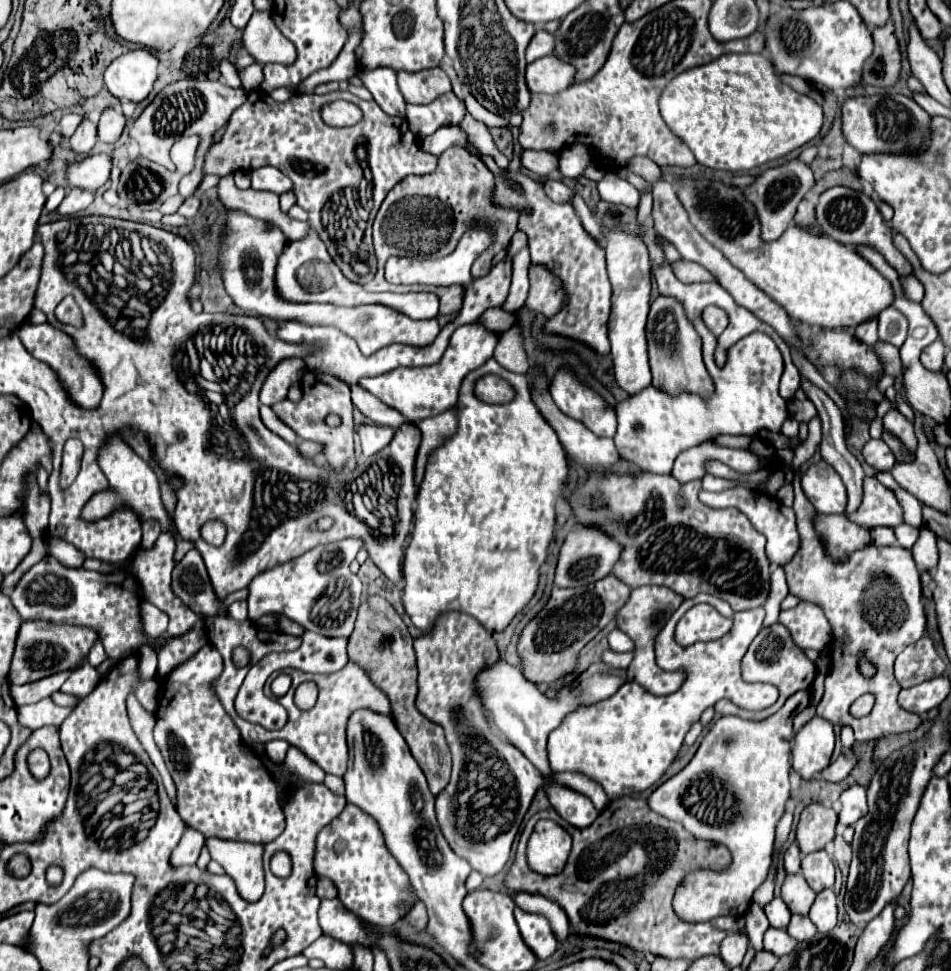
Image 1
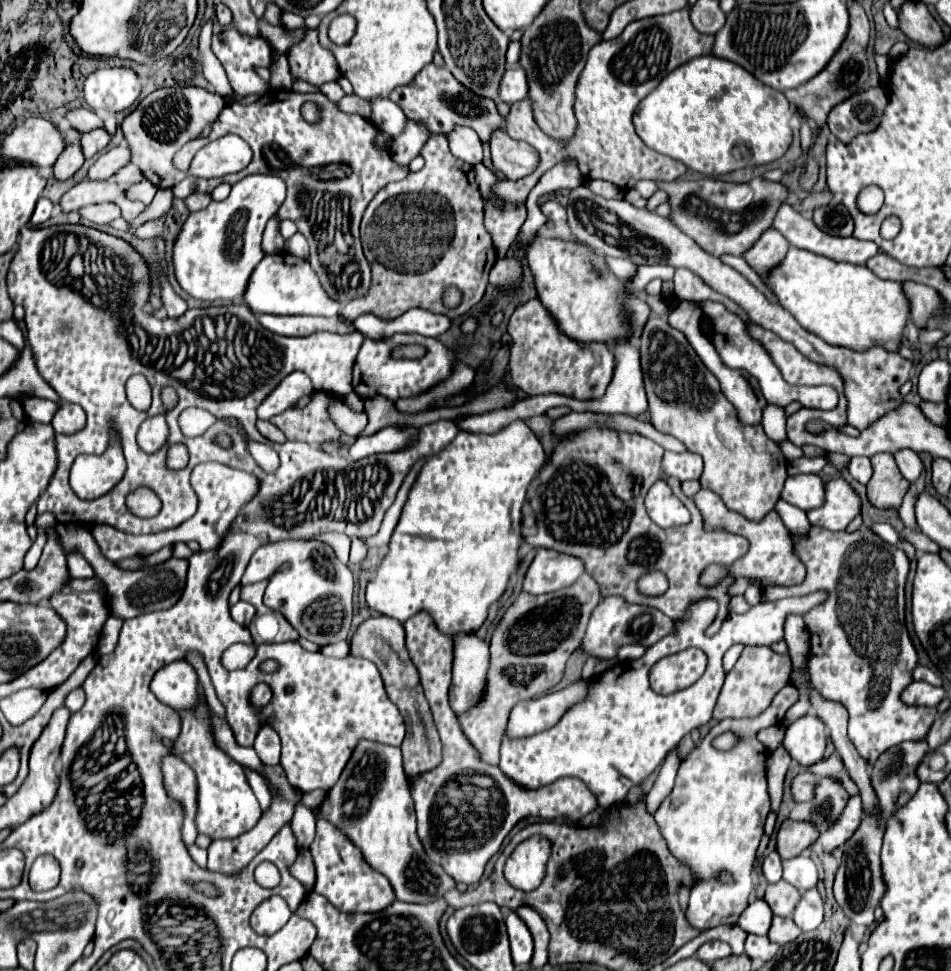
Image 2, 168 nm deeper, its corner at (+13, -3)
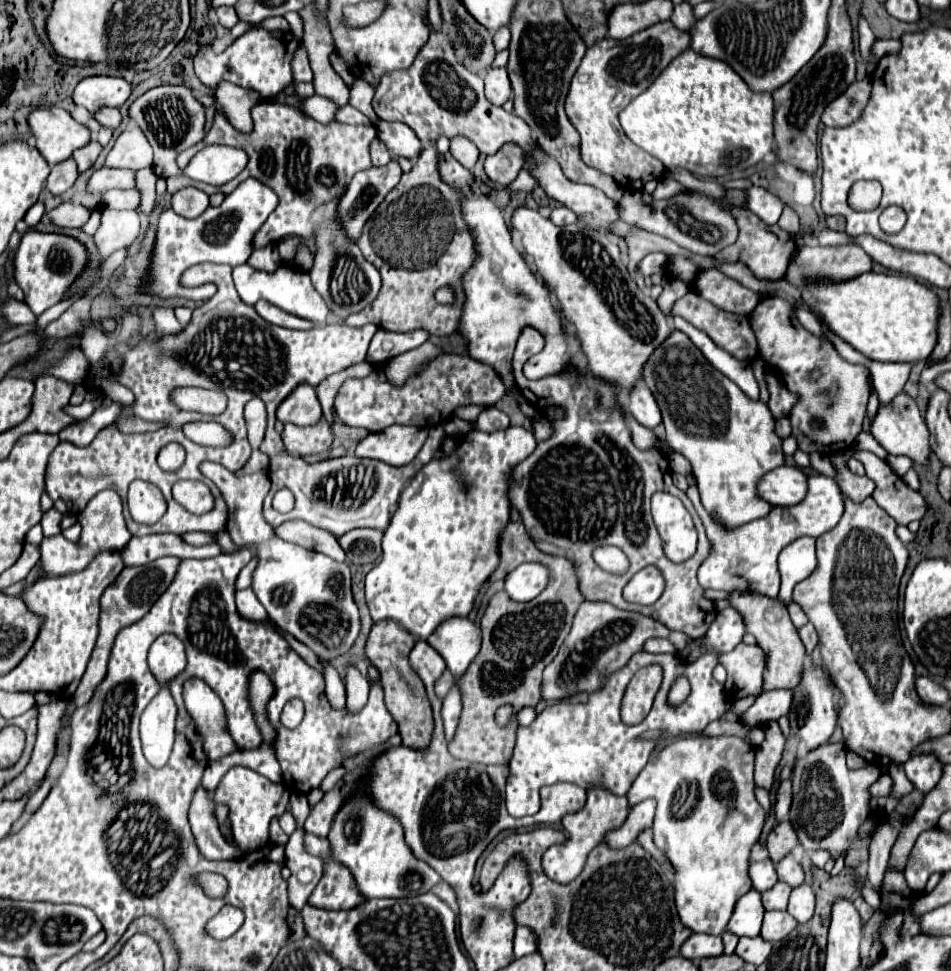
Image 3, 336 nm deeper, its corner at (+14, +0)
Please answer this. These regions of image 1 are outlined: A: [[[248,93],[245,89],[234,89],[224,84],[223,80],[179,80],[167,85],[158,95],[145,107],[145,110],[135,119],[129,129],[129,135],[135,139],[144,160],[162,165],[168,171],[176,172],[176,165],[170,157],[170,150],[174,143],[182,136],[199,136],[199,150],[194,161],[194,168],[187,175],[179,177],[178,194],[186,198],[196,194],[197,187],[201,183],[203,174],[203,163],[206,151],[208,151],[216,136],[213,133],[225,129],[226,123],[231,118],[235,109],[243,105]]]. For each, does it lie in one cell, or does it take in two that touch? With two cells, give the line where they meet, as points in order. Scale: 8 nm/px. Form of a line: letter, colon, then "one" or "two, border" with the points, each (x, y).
A: one

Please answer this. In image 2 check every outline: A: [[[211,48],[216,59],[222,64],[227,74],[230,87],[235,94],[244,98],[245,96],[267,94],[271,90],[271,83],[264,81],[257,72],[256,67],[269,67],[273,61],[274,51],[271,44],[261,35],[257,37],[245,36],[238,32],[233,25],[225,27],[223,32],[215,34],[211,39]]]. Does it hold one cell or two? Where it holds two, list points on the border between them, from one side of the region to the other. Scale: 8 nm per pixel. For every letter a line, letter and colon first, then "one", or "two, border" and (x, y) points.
A: one

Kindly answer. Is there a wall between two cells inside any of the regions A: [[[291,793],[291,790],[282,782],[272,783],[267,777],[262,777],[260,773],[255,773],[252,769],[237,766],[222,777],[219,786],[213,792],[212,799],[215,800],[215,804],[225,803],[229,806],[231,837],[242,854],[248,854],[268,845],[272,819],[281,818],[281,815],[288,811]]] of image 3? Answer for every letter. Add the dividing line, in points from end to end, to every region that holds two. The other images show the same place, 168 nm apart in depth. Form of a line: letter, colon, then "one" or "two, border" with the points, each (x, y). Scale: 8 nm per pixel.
A: one

